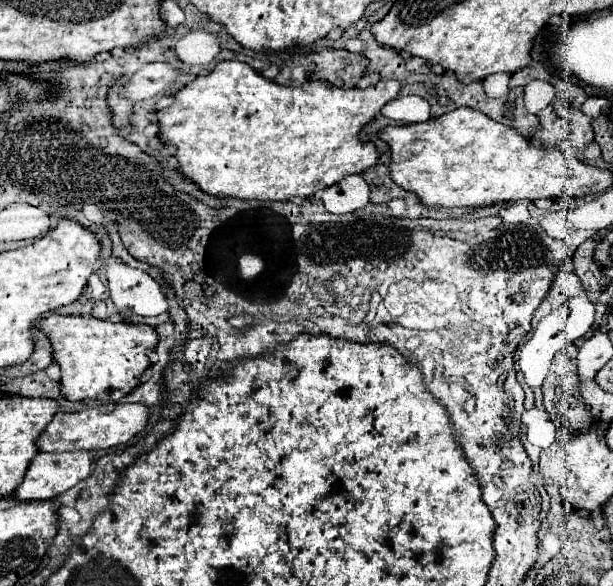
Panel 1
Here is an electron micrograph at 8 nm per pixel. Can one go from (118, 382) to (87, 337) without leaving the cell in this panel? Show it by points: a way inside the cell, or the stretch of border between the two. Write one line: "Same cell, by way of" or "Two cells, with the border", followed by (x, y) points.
Same cell, by way of (117, 378)

